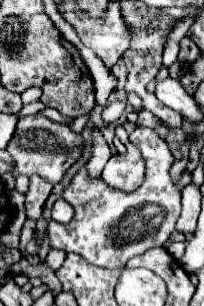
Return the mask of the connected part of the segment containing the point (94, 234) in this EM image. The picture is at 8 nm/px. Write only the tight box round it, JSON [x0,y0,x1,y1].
[48,128,188,270]

